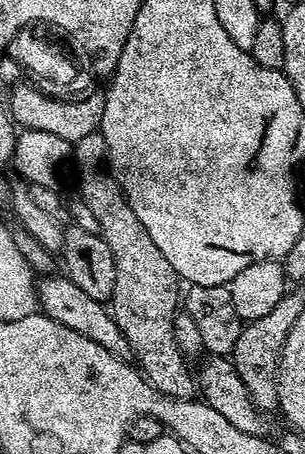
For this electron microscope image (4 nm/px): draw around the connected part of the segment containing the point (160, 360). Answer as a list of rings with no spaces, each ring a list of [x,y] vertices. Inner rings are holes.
[[[101,132],[84,136],[72,146],[72,162],[78,165],[80,195],[92,208],[99,225],[99,234],[111,250],[115,261],[116,286],[112,299],[112,313],[116,324],[124,332],[130,352],[150,382],[166,396],[188,400],[199,393],[195,375],[186,367],[187,355],[183,354],[176,337],[176,319],[180,313],[180,279],[172,264],[164,260],[164,252],[156,248],[152,236],[140,224],[132,204],[128,204],[122,185],[108,169],[106,141]]]

